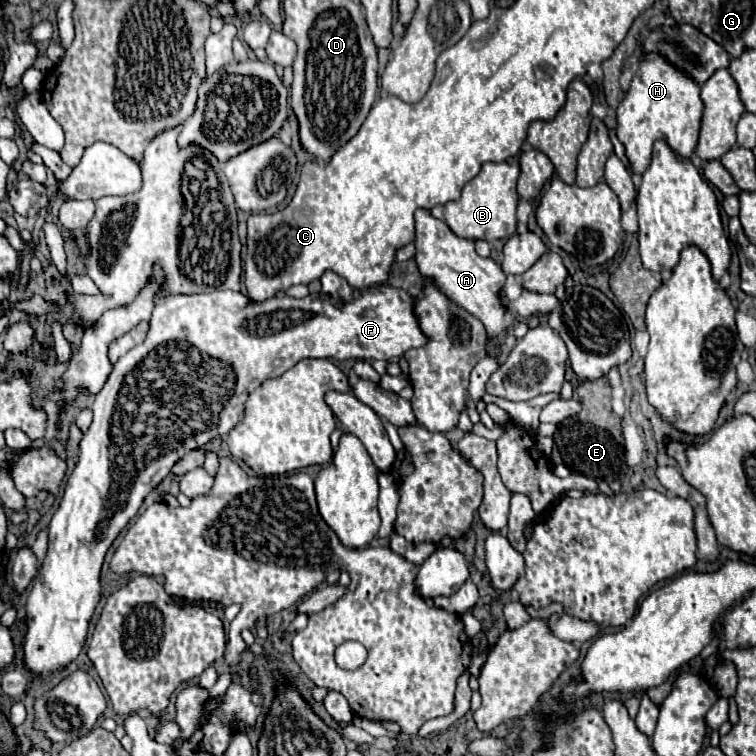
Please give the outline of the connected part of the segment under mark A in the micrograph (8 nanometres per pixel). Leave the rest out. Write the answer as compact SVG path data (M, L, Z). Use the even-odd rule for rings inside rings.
M419 208L415 212L415 222L417 222L415 262L419 272L431 278L441 288L441 292L447 294L453 302L457 302L467 312L477 316L485 324L489 336L505 338L515 314L509 308L509 304L499 298L499 292L503 290L503 284L505 284L505 274L501 266L495 264L491 258L481 258L475 252L473 240L455 236L449 230L449 226L443 220L437 220L435 216L431 216L429 210Z

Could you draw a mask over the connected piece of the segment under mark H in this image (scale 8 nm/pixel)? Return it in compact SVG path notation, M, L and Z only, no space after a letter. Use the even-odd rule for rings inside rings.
M657 52L645 56L639 64L639 72L633 76L631 86L617 108L617 136L625 144L631 170L641 174L651 162L651 150L655 140L665 140L681 158L689 158L697 146L699 128L703 116L701 88L683 70L675 68L669 60L663 60Z

